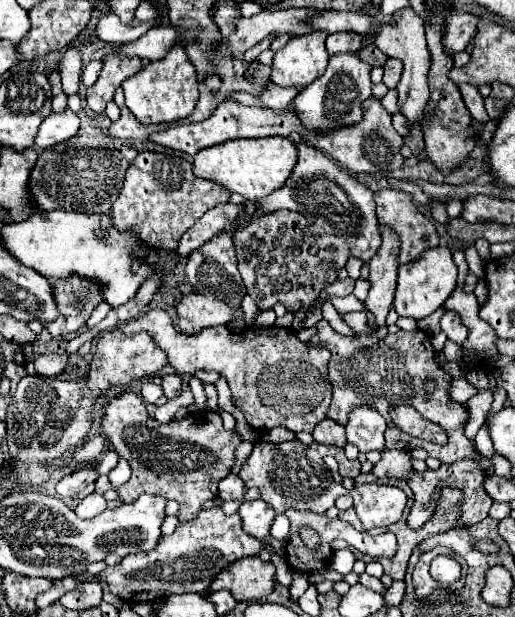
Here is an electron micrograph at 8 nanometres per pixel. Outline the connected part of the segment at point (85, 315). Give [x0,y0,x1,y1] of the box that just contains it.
[44,276,102,336]

